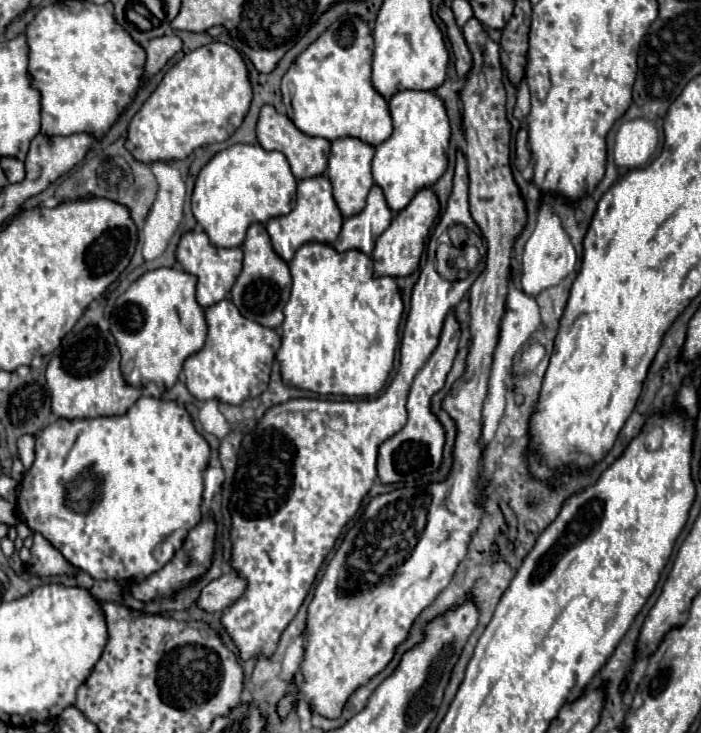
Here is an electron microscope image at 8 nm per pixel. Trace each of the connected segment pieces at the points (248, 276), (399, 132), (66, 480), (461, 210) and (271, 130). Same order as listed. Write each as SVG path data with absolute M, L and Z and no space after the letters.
M253 223L247 229L243 253L245 253L243 271L231 289L231 301L241 311L241 315L245 315L247 319L253 319L265 327L277 329L283 323L283 307L289 299L291 283L293 283L289 265L275 253L269 233L267 233L265 225L261 225L261 223Z
M399 91L389 99L389 111L393 117L393 133L375 147L373 181L383 189L391 211L401 211L419 189L431 187L445 173L451 125L445 103L435 91Z
M141 395L137 403L123 415L113 417L95 417L95 419L57 419L51 425L47 425L41 433L35 435L35 463L25 473L25 481L19 483L19 497L17 497L17 511L19 517L27 521L29 529L33 533L41 533L57 551L63 553L63 557L77 569L87 571L93 579L117 579L117 581L129 581L139 583L147 579L151 573L159 571L173 553L181 547L185 541L189 529L193 529L201 519L201 493L203 493L203 473L209 463L209 443L195 431L195 425L191 421L191 415L185 407L181 407L177 401L163 401L155 397Z
M459 153L457 155L457 165L455 165L455 177L453 177L453 193L449 197L447 209L441 215L435 226L431 240L436 240L437 235L445 232L445 229L453 223L463 223L467 225L471 231L475 231L477 235L481 235L477 223L471 217L469 211L469 177L467 177L467 167L465 167L465 159Z
M265 105L261 109L259 123L257 123L257 139L259 139L261 147L267 149L267 151L281 151L287 157L287 161L291 165L291 171L297 179L307 179L307 177L313 177L313 175L321 175L327 167L327 157L329 157L331 143L327 139L321 139L321 137L305 135L303 131L299 131L293 125L293 121L287 115L277 113L273 105Z

